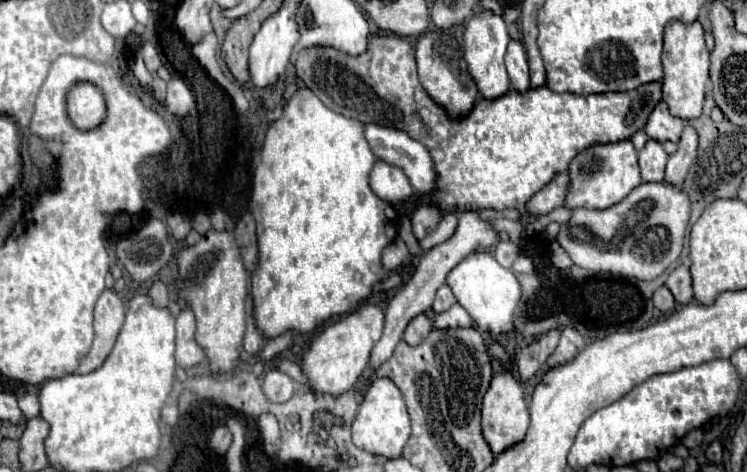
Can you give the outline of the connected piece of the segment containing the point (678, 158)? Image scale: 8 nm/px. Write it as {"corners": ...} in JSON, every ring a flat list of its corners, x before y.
{"corners":[[687,126,679,140,679,150,673,156,669,156,663,182,671,186,681,186,695,156,697,156,697,132,691,126]]}

